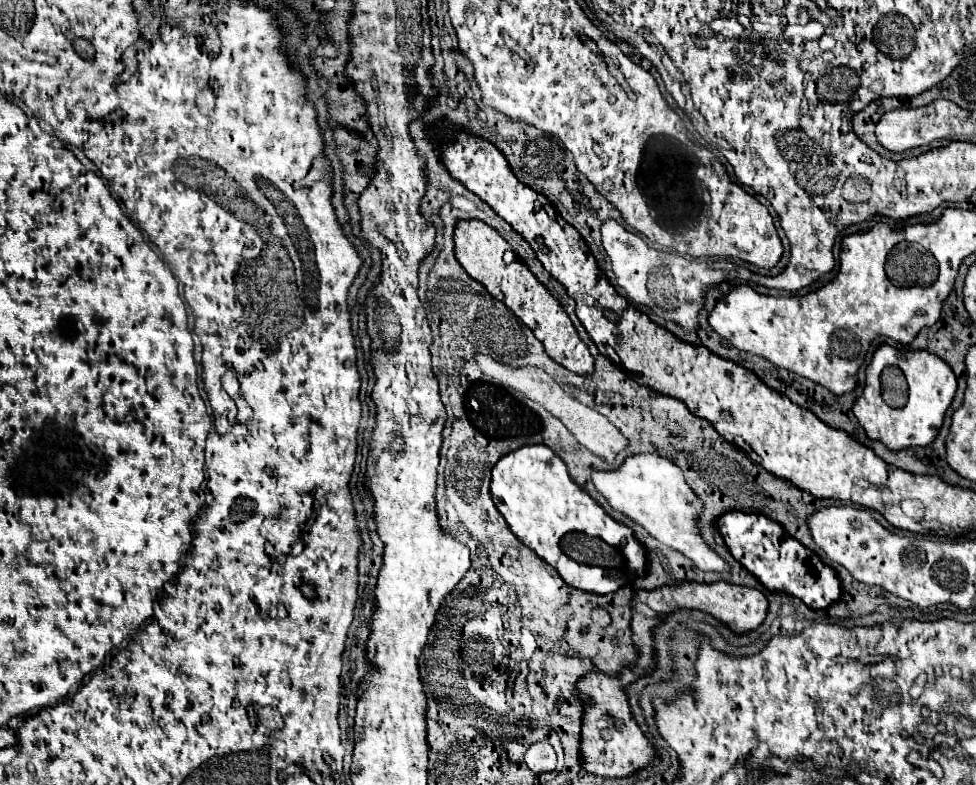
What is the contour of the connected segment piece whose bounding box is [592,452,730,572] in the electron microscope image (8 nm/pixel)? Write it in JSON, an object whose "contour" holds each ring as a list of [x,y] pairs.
{"contour":[[[638,454],[628,456],[624,464],[614,472],[592,472],[594,486],[598,492],[610,502],[610,506],[626,516],[630,516],[634,522],[638,522],[642,528],[646,528],[656,540],[662,544],[682,552],[686,558],[694,562],[704,572],[730,572],[730,564],[722,560],[704,540],[698,528],[700,514],[704,510],[702,500],[694,494],[694,490],[686,484],[682,470],[672,464],[670,460],[662,458],[660,454]]]}

